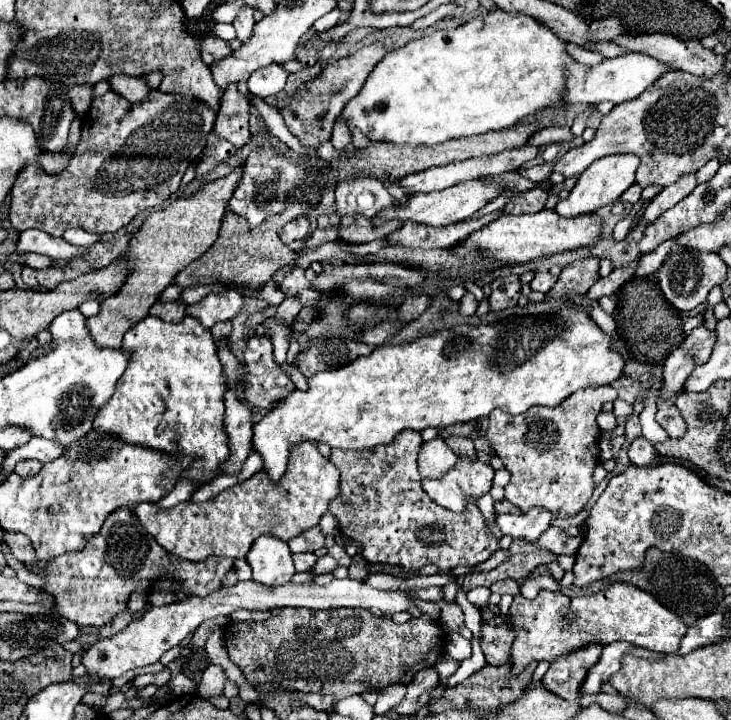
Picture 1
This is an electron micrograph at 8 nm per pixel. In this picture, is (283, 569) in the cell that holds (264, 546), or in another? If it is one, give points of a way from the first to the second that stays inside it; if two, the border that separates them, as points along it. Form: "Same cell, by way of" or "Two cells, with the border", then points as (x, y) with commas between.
Same cell, by way of (282, 569)

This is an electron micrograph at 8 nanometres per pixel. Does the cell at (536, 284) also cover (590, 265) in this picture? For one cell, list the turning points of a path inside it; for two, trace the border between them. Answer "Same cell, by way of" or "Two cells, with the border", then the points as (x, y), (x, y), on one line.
Two cells, with the border (546, 294), (551, 290), (551, 287), (555, 285), (558, 277)

